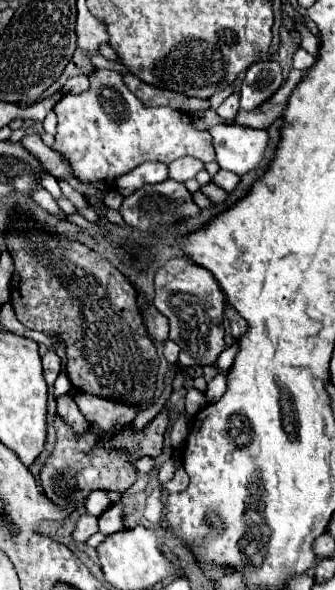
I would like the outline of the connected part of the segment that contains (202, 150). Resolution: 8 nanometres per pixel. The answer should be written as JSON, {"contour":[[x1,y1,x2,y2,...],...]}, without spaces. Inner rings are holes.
{"contour":[[95,70,89,82,89,92,81,96,67,94,55,106,59,124,51,148,69,162,79,182,91,184,99,180,113,186,119,176,143,162,171,164,183,156,193,156,201,162,215,160,209,132,195,130,185,112,167,106,143,106,115,70]]}

